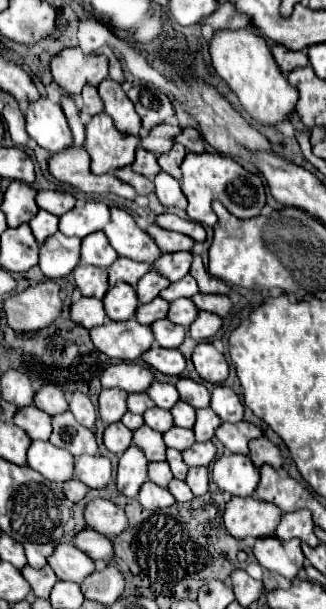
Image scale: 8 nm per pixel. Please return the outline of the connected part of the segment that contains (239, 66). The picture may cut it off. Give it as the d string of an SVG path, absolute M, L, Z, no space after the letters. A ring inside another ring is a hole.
M253 27L239 29L237 33L229 33L229 31L215 33L209 43L209 51L213 57L215 71L225 79L229 89L239 97L241 107L257 123L261 123L265 127L277 127L279 123L289 119L291 113L295 111L299 93L283 77L281 69L275 65L275 59L271 55L267 41L255 33L257 31Z

